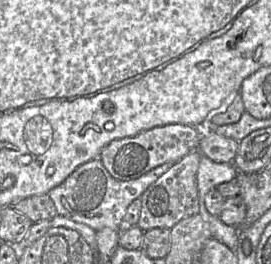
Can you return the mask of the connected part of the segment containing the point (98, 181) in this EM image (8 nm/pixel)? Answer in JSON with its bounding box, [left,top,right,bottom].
[47,158,175,231]

